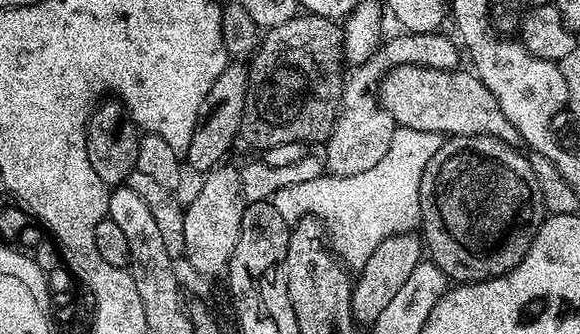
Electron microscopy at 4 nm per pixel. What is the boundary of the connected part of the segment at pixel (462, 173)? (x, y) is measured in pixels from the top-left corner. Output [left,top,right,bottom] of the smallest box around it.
[420,134,548,284]

